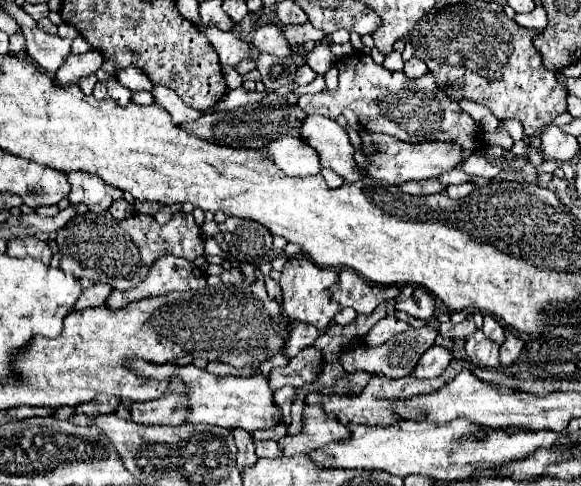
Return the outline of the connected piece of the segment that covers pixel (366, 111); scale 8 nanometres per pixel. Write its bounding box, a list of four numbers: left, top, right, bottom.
[298,52,478,156]

